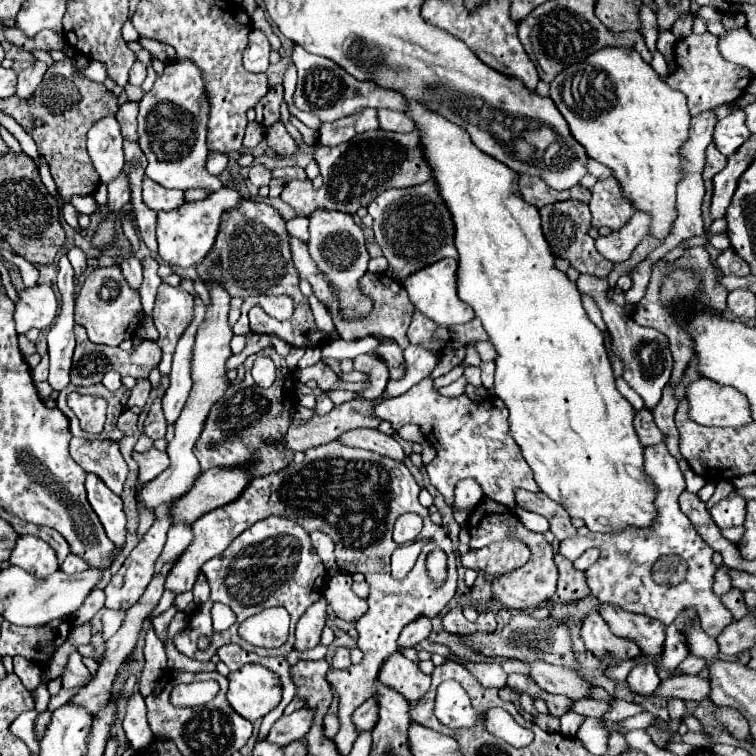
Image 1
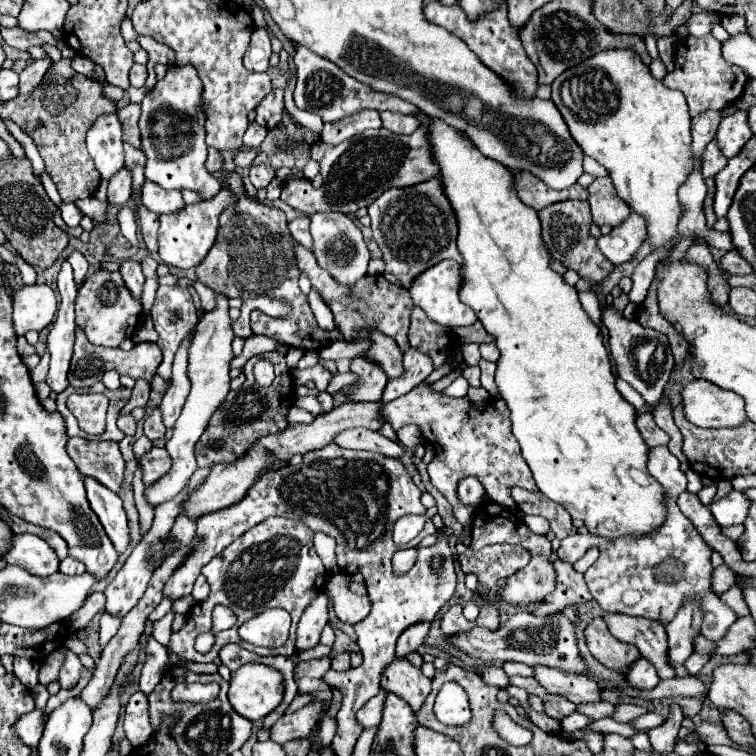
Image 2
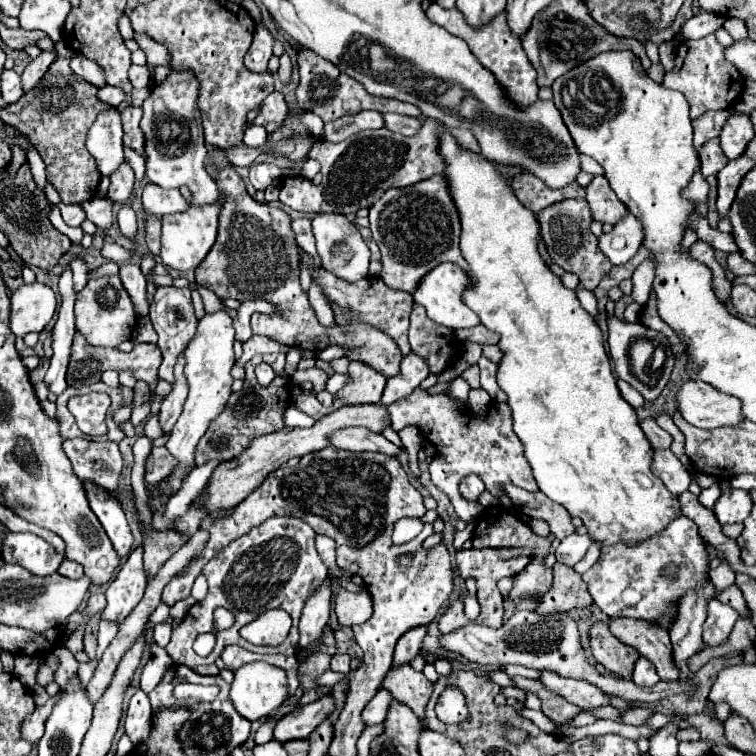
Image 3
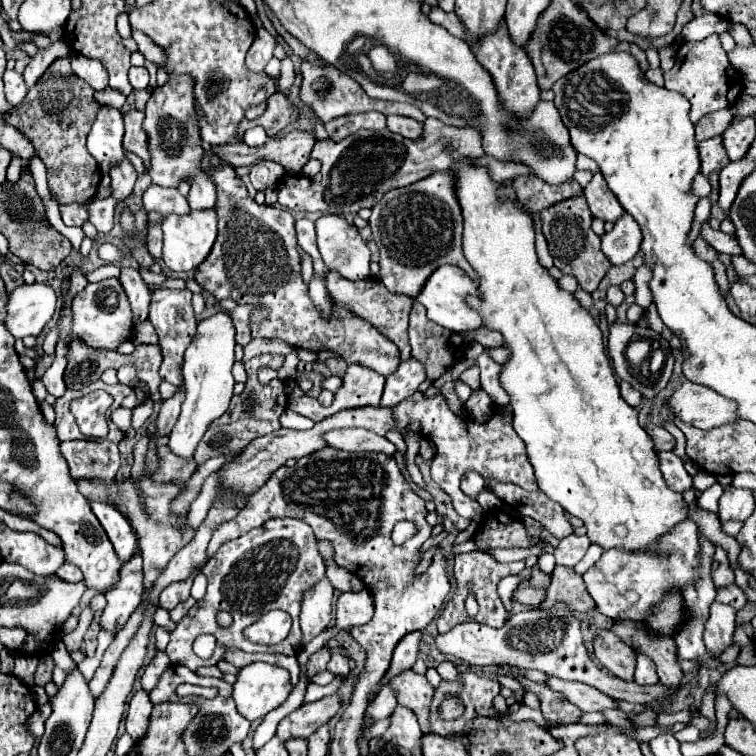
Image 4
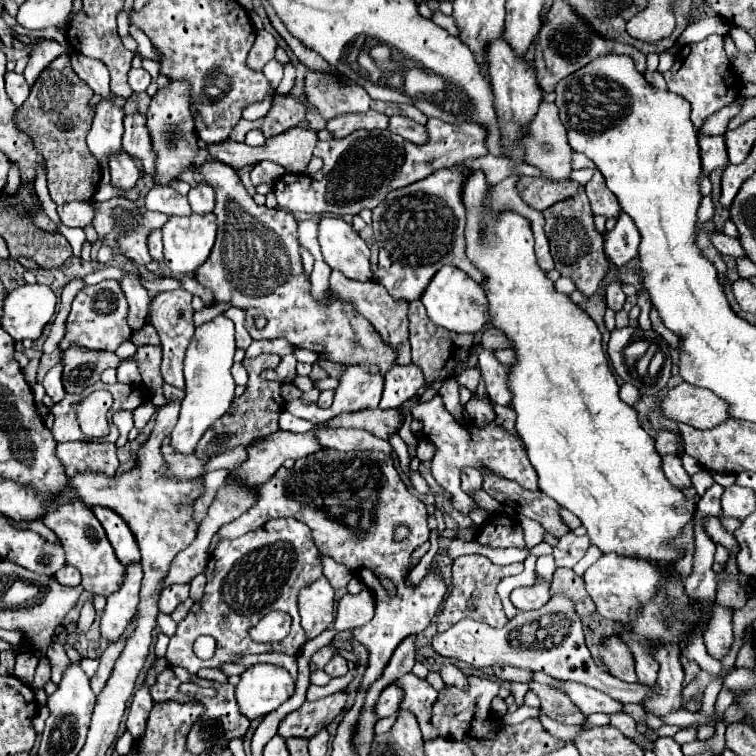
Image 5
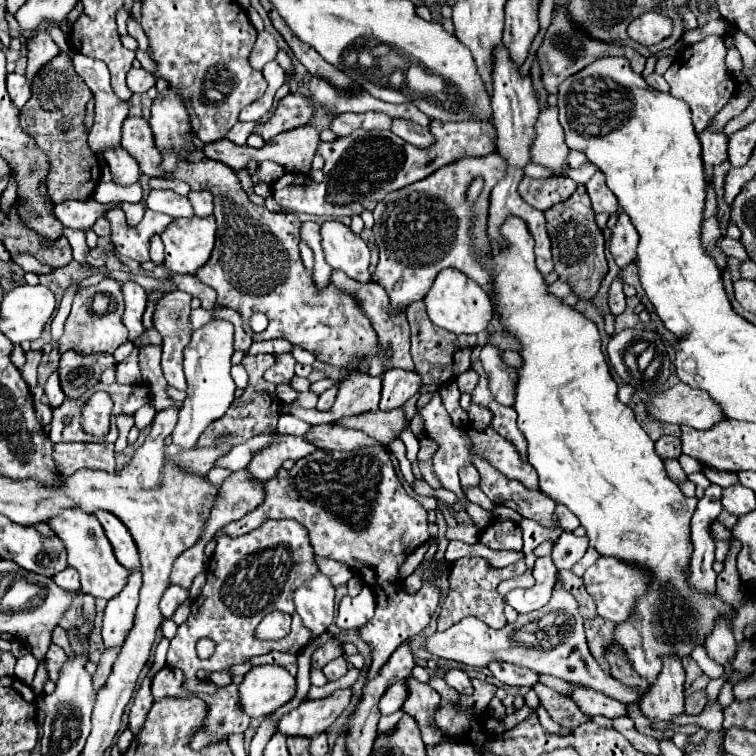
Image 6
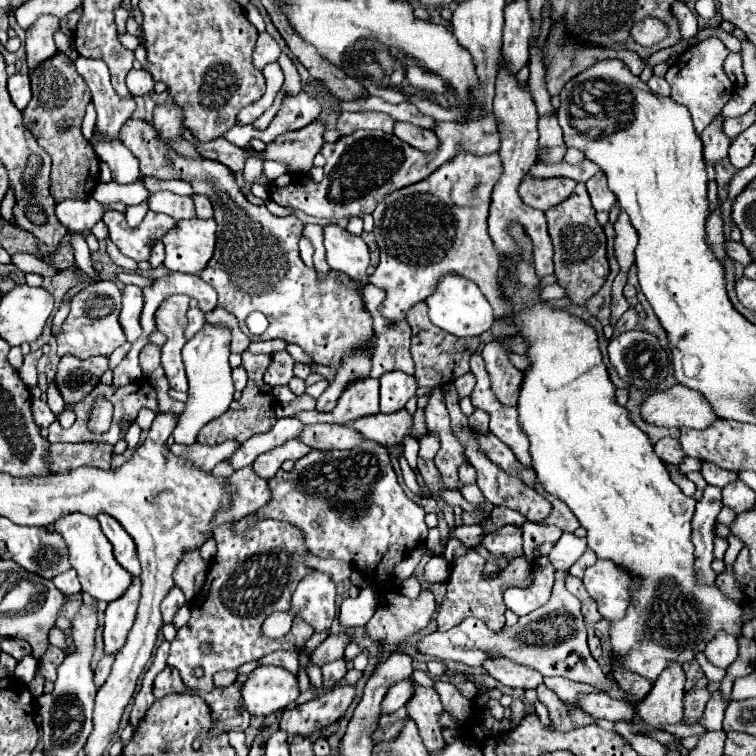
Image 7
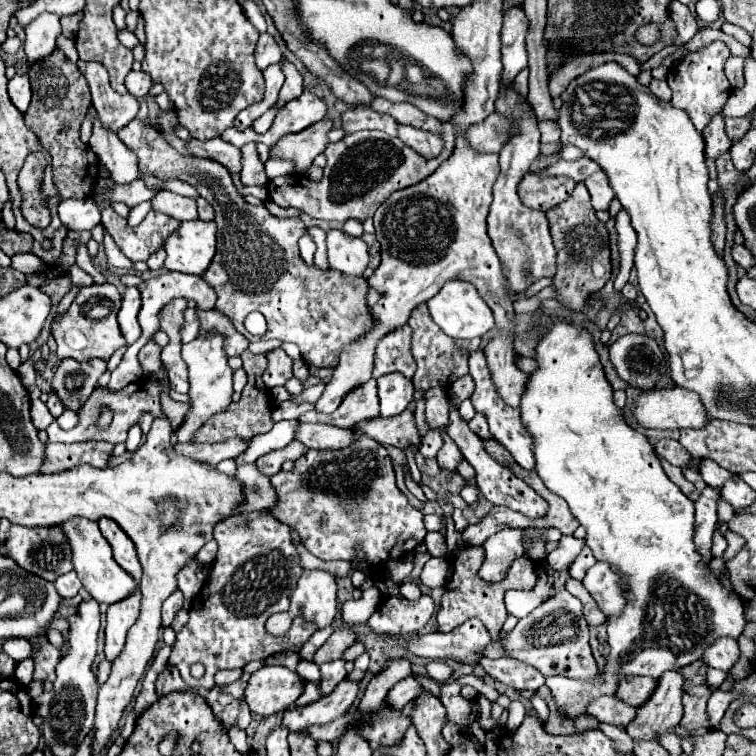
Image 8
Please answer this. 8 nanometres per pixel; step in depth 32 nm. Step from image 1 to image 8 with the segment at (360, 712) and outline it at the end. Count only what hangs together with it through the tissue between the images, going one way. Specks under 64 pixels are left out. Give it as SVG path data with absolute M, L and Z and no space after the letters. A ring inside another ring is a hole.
M410 674L410 676L402 678L402 682L398 682L398 684L388 692L386 702L388 702L390 706L394 706L394 708L402 708L402 706L406 706L408 702L416 700L416 698L420 696L420 692L422 692L422 684L416 680L414 674Z

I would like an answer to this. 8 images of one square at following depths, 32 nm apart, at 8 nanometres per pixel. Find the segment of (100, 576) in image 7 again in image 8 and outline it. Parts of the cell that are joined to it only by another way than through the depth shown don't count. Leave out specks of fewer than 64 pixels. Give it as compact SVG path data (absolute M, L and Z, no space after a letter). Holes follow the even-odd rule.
M74 518L62 524L70 546L72 546L72 564L74 570L78 572L82 586L86 588L86 592L90 596L94 596L98 602L102 604L116 604L118 600L124 600L126 596L130 596L130 592L134 592L138 588L138 582L132 580L132 576L128 572L124 572L112 558L110 552L110 544L102 538L102 532L98 528L98 522L86 520L86 518Z

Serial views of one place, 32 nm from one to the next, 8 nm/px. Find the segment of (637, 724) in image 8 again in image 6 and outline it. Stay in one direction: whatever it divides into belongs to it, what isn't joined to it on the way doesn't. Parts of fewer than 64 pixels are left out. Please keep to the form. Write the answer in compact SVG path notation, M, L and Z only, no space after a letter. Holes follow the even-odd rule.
M664 656L664 668L638 702L648 720L670 722L684 712L684 668L676 656Z

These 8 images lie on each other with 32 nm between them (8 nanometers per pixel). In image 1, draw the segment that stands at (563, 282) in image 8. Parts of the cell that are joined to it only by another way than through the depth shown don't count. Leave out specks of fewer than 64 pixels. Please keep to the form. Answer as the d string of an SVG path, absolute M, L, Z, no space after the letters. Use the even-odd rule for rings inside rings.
M566 200L566 202L554 202L548 204L540 210L540 218L542 218L542 232L544 238L552 250L554 256L564 258L570 262L572 268L576 268L580 274L590 274L596 278L606 278L614 264L610 260L606 260L594 246L594 238L588 236L590 230L590 208L586 202L576 202L576 200Z

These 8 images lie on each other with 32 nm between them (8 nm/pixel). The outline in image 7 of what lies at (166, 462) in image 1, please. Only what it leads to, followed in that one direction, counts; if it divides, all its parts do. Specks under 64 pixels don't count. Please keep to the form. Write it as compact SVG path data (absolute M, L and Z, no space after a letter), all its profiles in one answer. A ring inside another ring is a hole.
M228 440L216 446L206 446L206 444L192 444L192 446L184 446L184 444L172 444L172 452L176 456L182 456L190 462L194 462L196 466L204 468L204 470L212 470L218 462L230 458L236 450L240 448L240 442L236 440Z

